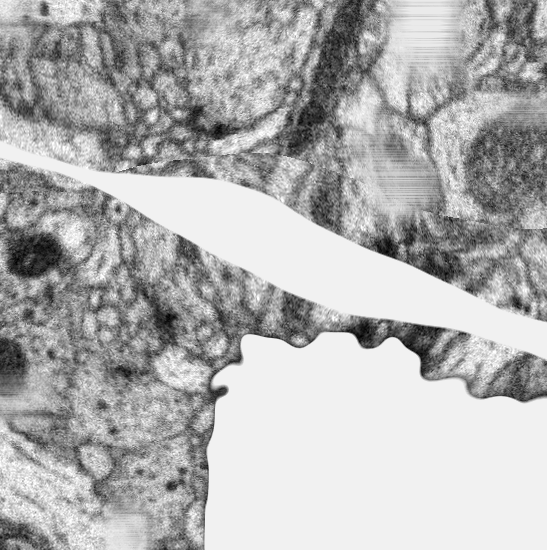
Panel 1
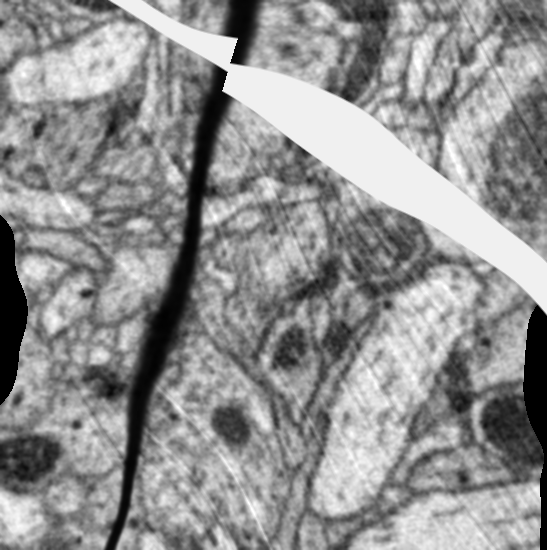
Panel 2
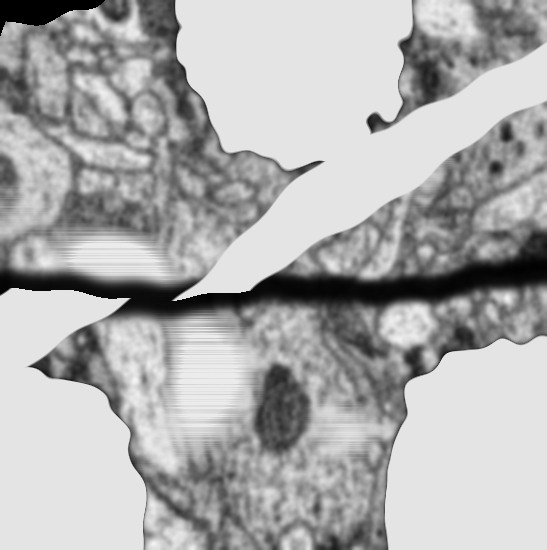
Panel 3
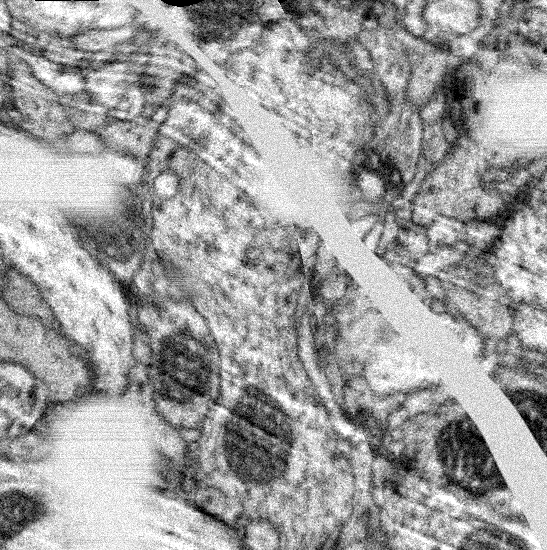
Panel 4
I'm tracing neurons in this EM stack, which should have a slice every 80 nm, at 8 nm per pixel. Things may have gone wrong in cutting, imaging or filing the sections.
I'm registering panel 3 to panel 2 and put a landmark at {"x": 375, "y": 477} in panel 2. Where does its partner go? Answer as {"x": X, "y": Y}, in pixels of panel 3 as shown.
{"x": 137, "y": 439}

